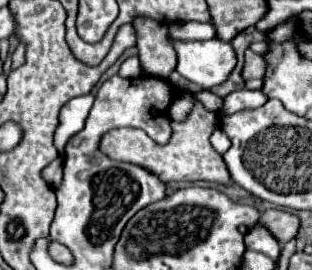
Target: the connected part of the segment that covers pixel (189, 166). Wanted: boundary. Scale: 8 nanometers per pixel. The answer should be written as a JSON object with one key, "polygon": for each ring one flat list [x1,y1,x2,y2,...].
{"polygon":[[196,100,188,118,182,122,172,120,170,126,172,126,172,138,164,146,158,146,156,142,152,142,150,137,143,133,143,130,116,128,102,136,100,150,112,160,138,164,138,166,150,170,152,174,162,178,162,182,166,182,166,184,168,182,180,182,180,180,184,180,184,182,206,180,206,182,216,182,216,184,224,184,224,186,232,184,224,158,210,144,210,134,220,126,220,114,218,112,206,110,204,104]]}

